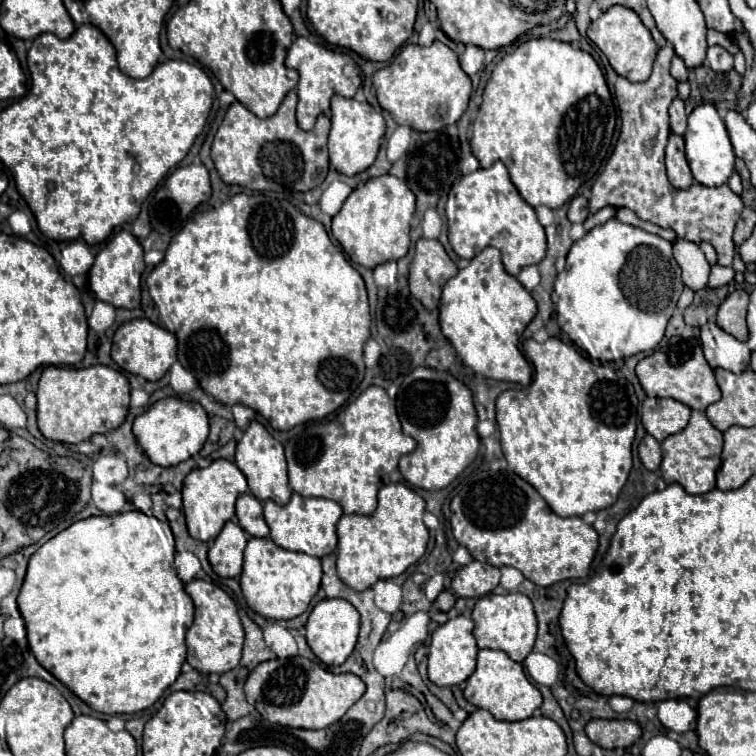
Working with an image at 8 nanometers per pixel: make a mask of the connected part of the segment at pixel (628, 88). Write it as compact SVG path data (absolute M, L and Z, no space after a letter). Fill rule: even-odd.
M670 43L661 48L656 55L650 77L643 83L631 83L625 77L617 77L615 97L621 113L621 135L609 163L593 183L589 211L597 213L605 205L611 205L615 209L629 207L637 213L639 219L655 223L663 229L673 229L681 239L693 243L709 241L719 255L719 265L731 265L735 255L733 231L739 219L739 211L743 211L741 197L733 193L729 185L703 187L699 183L693 183L689 189L679 191L667 181L665 175L663 151L669 135L667 109L677 97L677 81L670 75L674 55L675 51ZM649 139L655 139L655 145L651 149L647 149Z

